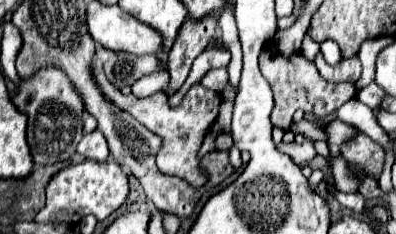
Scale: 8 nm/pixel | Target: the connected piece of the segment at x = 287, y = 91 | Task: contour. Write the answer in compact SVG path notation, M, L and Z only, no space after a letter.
M265 49L259 57L259 67L263 77L271 83L273 95L275 95L275 107L271 113L271 123L277 127L289 127L293 121L293 113L297 109L303 109L309 115L315 115L316 118L323 119L333 115L345 101L349 101L351 97L355 97L355 85L353 83L329 83L325 81L317 67L303 59L299 53L295 53L295 57L283 57L271 49Z

